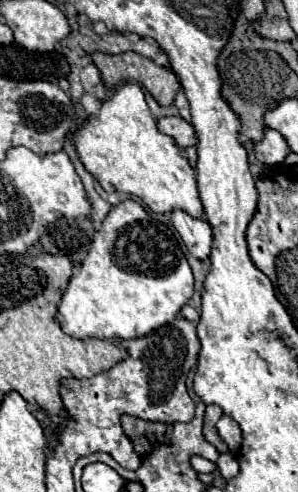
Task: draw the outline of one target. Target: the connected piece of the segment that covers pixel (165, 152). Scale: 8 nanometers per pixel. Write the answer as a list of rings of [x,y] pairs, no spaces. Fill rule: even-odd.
[[[121,84],[117,92],[111,96],[111,100],[101,102],[101,114],[97,118],[89,118],[83,128],[73,134],[77,152],[81,156],[81,162],[85,168],[101,182],[101,186],[107,192],[127,192],[137,198],[141,198],[153,212],[157,214],[169,214],[173,210],[183,210],[193,218],[203,218],[203,204],[199,200],[197,180],[195,180],[195,168],[189,164],[183,150],[177,146],[177,142],[161,134],[157,128],[157,120],[149,112],[149,106],[145,102],[143,90],[137,84]]]

